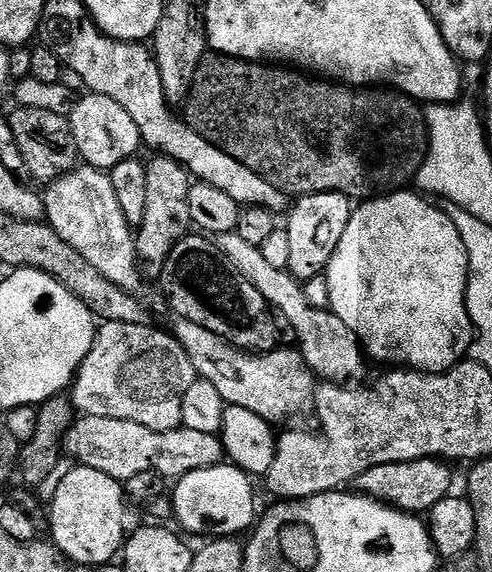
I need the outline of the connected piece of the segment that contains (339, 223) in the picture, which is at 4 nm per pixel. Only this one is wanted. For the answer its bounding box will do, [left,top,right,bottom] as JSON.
[286,193,353,283]

